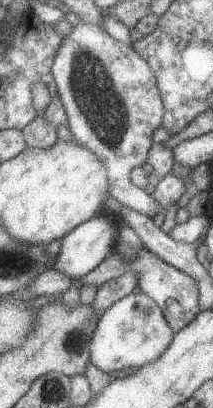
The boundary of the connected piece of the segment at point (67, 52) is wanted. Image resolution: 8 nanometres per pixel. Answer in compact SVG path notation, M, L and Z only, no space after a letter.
M80 20L74 26L73 34L65 38L60 48L53 74L57 78L61 96L70 116L71 130L76 140L83 146L89 146L95 154L105 160L109 168L109 180L113 184L112 196L117 204L130 206L152 218L160 211L159 203L153 195L133 180L133 170L147 162L147 152L151 152L151 134L164 125L166 107L160 94L156 74L148 60L137 50L134 44L116 40L104 29L104 26Z

